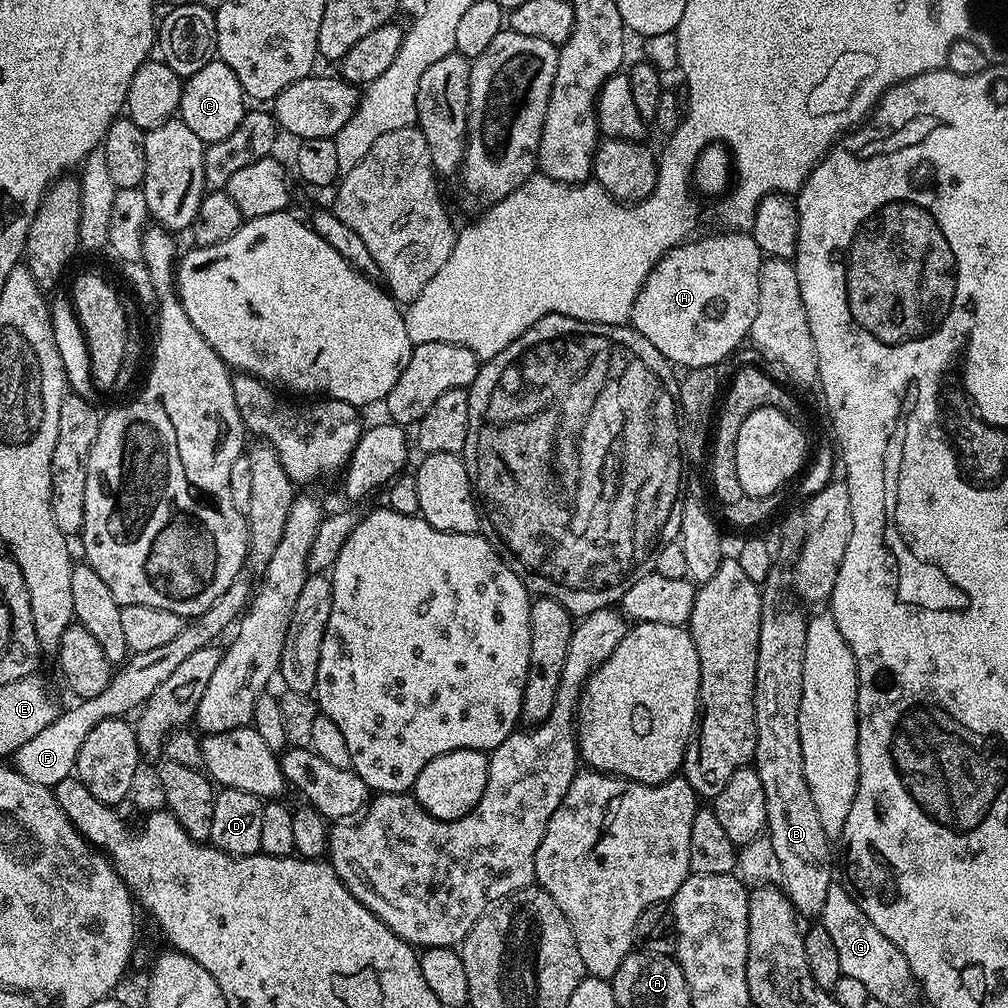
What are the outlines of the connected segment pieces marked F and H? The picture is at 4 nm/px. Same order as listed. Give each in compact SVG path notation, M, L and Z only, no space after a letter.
M247 571L240 572L238 578L234 578L230 590L220 595L214 601L214 606L210 606L210 610L200 616L191 617L185 623L184 629L174 638L170 638L170 642L165 642L163 646L154 646L154 650L131 653L128 659L115 669L112 680L106 690L102 690L102 694L72 702L76 704L70 705L65 712L63 709L54 718L54 722L46 726L46 730L41 730L39 734L34 734L34 738L30 738L30 742L25 742L14 753L14 767L22 774L22 778L30 778L30 782L38 782L50 789L55 789L58 782L69 779L76 766L78 750L82 750L82 742L86 742L90 730L94 730L98 722L106 722L106 718L124 718L129 715L127 712L135 713L143 708L154 690L158 690L158 686L162 686L162 682L166 682L166 678L170 678L170 674L178 670L180 663L186 662L190 654L215 645L216 639L239 621L254 591L254 580L248 575Z
M720 230L717 236L704 236L701 240L689 239L687 242L670 249L654 266L644 283L644 289L638 294L638 298L632 307L631 327L648 339L650 346L654 346L668 359L669 364L682 363L689 368L711 368L720 366L720 363L739 346L743 340L749 339L754 322L754 314L758 314L758 274L762 263L762 253L754 242L754 238L744 230Z

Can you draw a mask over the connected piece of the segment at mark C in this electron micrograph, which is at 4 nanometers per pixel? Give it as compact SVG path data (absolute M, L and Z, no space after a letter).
M218 58L211 60L206 66L202 66L202 70L198 70L198 74L187 77L183 85L178 119L186 122L186 126L190 126L194 134L198 134L203 144L207 146L214 142L222 142L222 138L227 138L234 134L234 130L238 130L238 126L244 120L246 97L230 66L226 66Z

